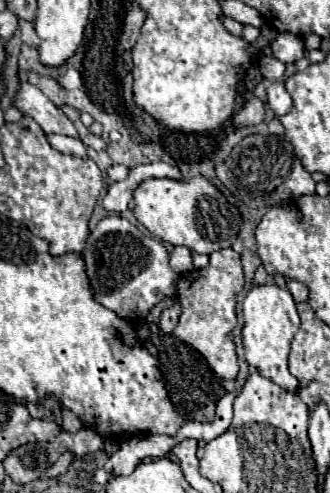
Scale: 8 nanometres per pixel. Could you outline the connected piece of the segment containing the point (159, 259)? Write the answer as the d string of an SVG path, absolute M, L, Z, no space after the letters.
M114 215L102 219L88 235L82 251L94 299L122 319L144 319L162 297L176 295L178 273L168 265L164 245L144 235L130 221Z

